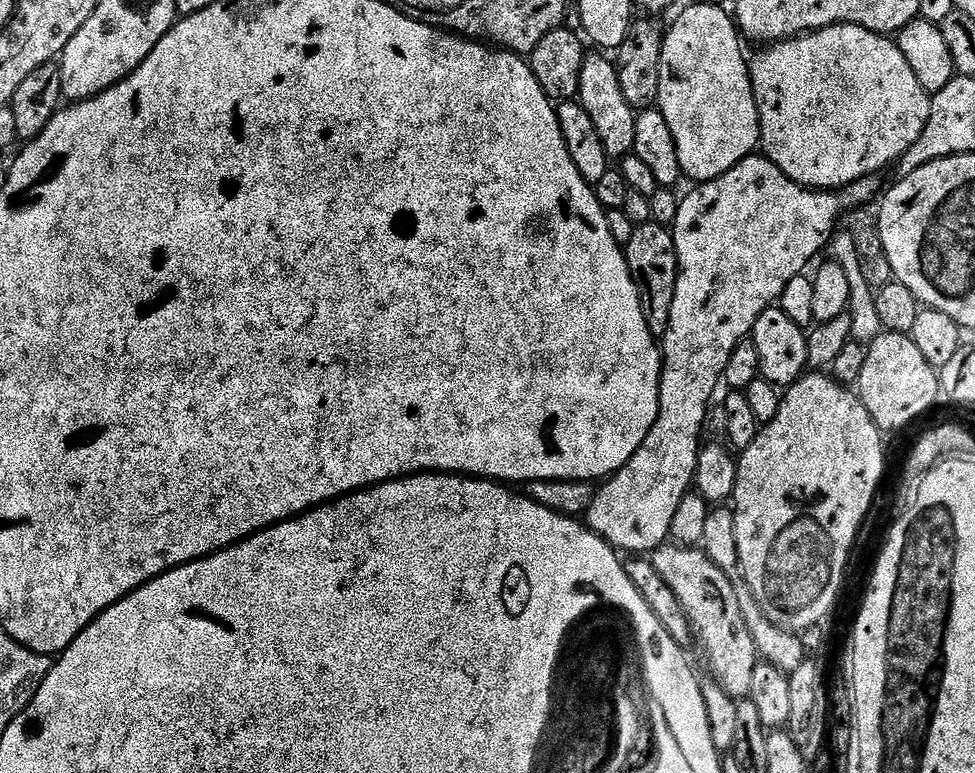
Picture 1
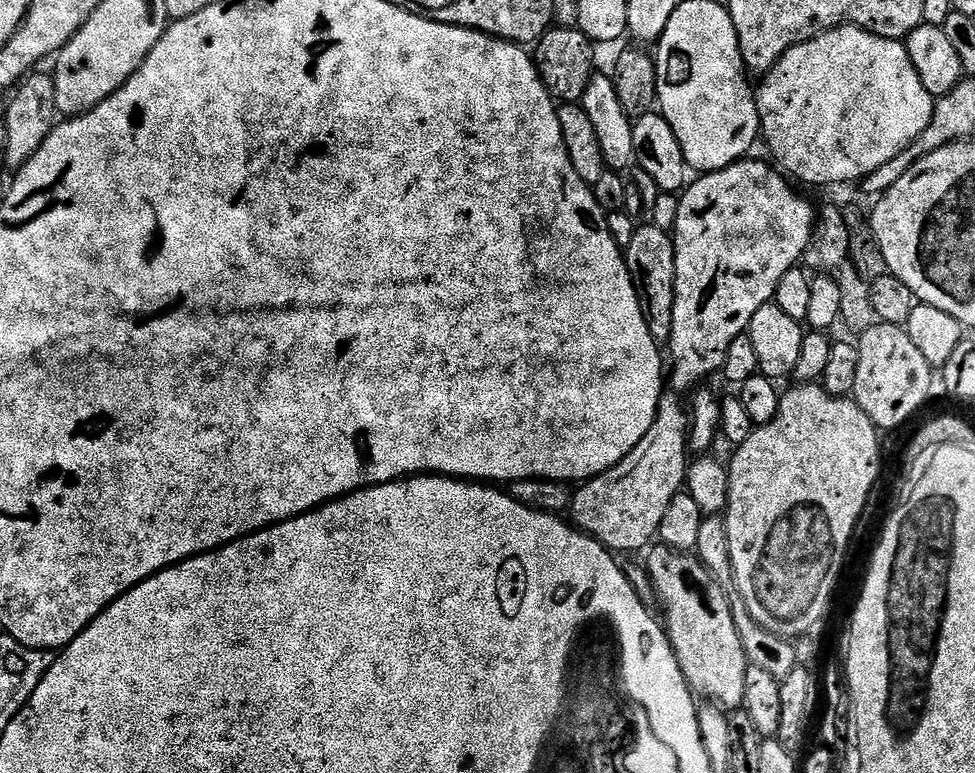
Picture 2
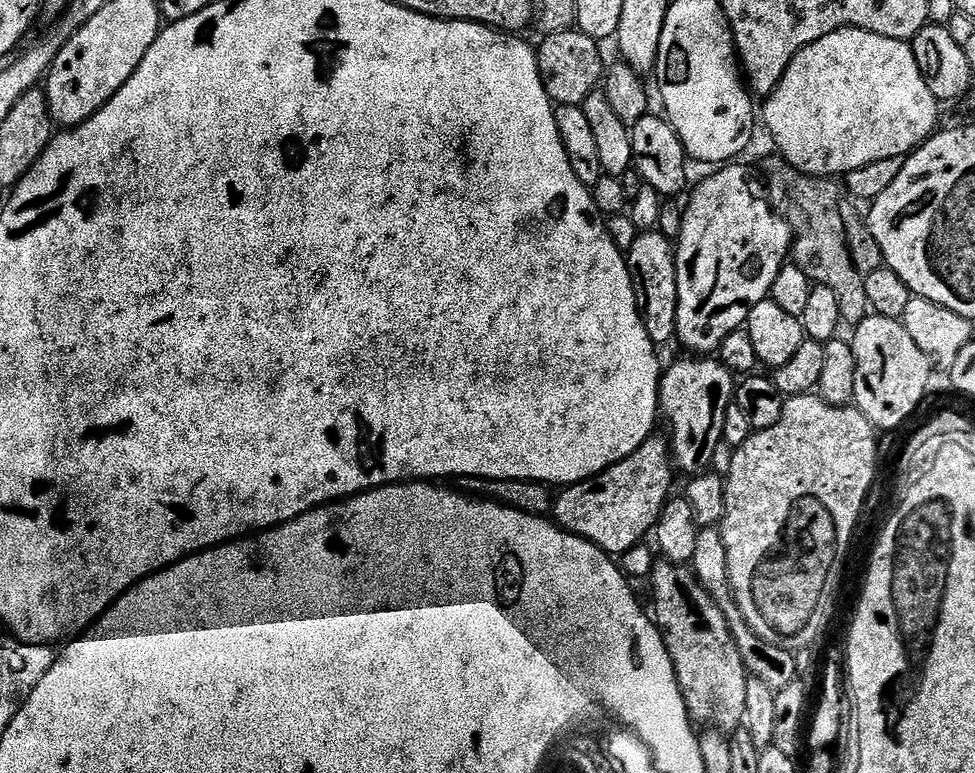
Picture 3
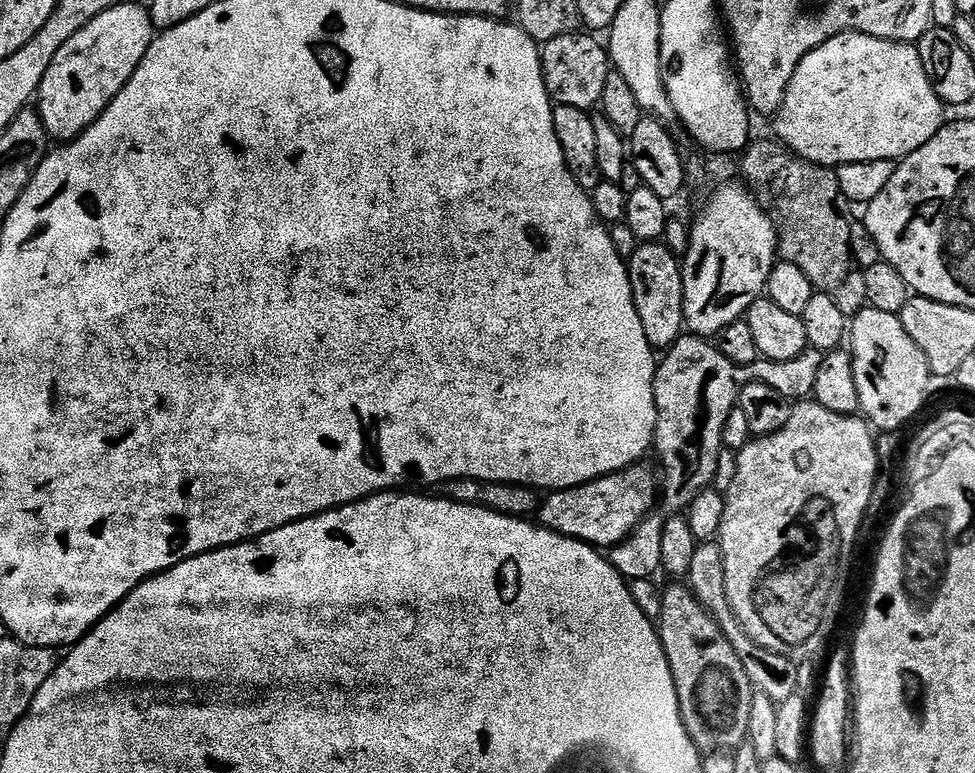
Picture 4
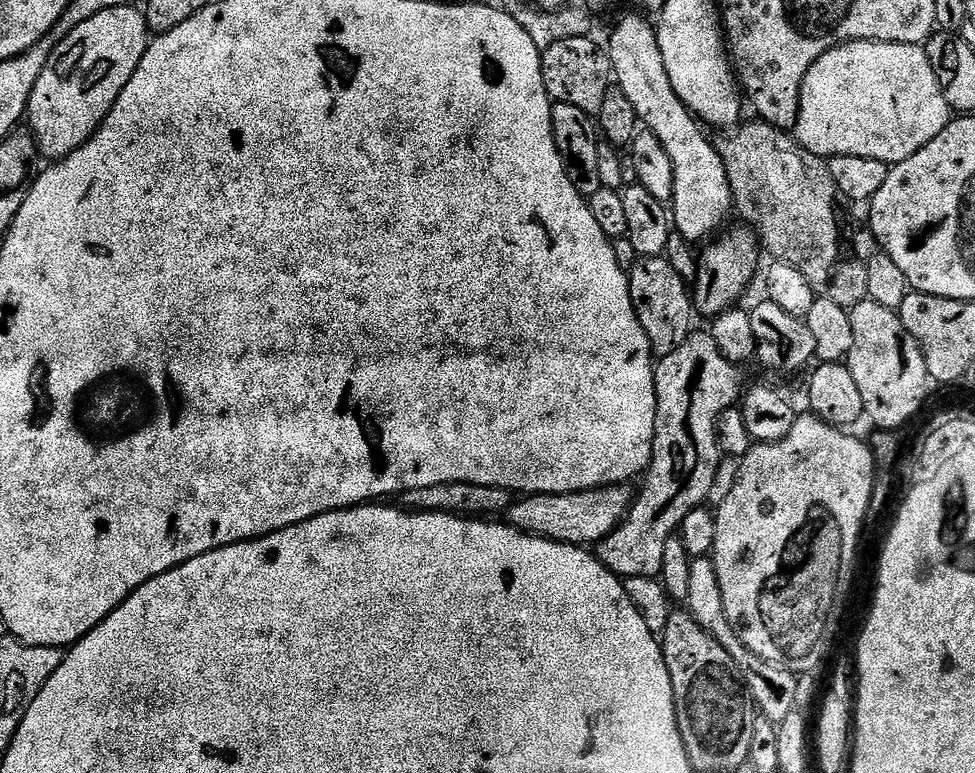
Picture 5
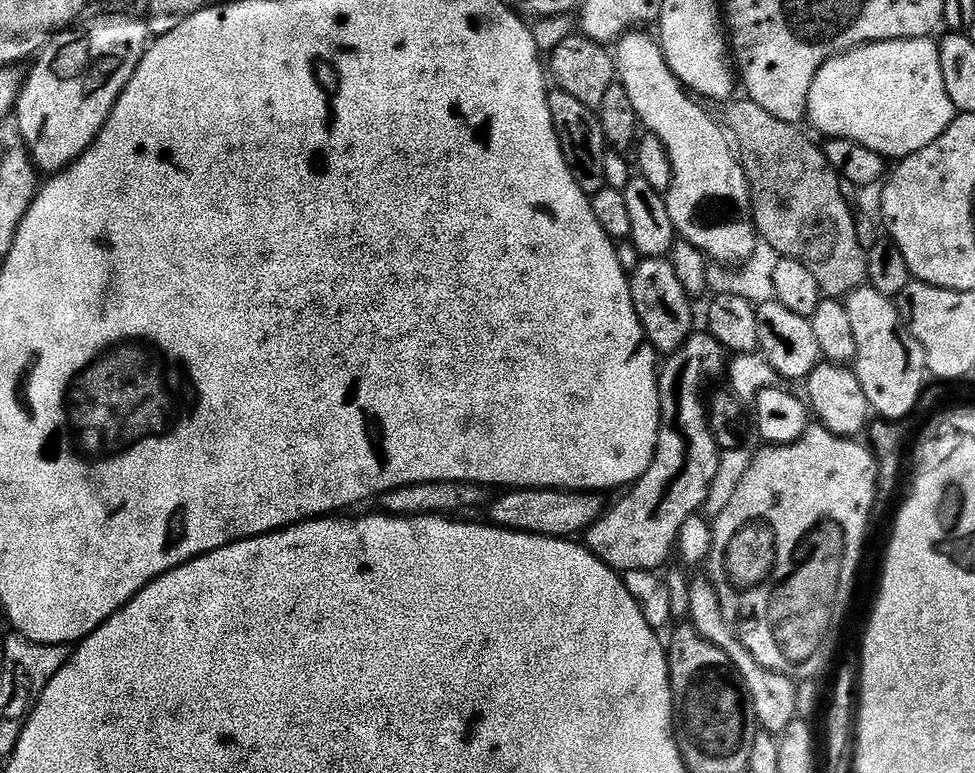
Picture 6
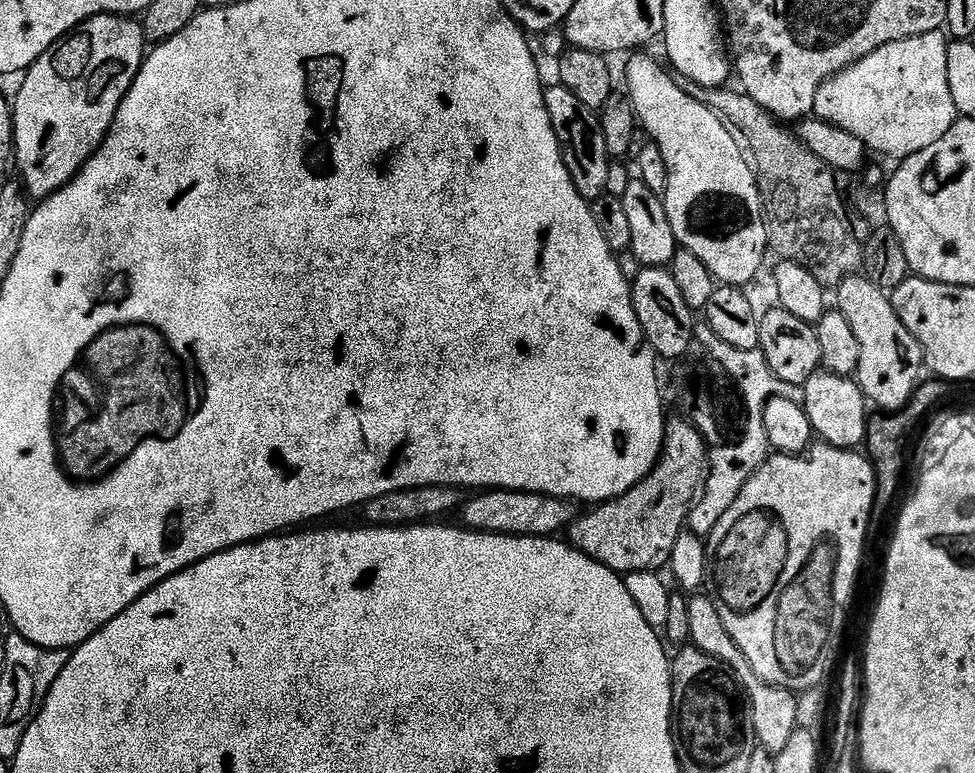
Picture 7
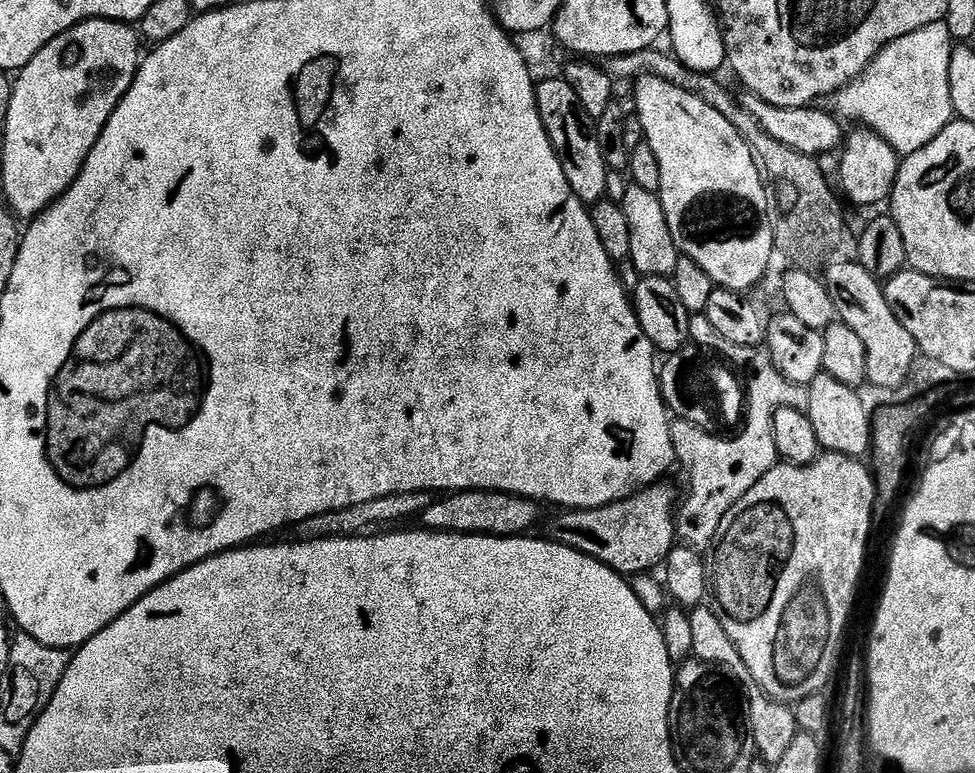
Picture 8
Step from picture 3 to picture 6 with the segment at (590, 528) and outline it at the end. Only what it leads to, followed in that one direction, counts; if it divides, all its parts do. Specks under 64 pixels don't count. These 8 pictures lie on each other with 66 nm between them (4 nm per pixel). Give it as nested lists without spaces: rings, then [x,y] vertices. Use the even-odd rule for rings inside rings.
[[[554,488],[508,490],[491,501],[487,519],[497,528],[529,532],[535,536],[576,538],[588,531],[606,511],[605,497],[595,492],[565,492]]]

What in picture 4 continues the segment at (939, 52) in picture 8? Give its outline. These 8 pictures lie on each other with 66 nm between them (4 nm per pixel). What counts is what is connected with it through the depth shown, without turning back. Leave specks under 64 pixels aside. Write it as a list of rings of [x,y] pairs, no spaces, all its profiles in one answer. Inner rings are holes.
[[[843,32],[826,42],[822,42],[822,46],[810,50],[810,54],[806,54],[806,58],[802,58],[802,62],[798,62],[798,70],[794,70],[794,78],[790,78],[786,98],[774,117],[777,132],[775,135],[778,137],[779,143],[783,144],[795,156],[801,156],[806,162],[814,162],[823,168],[835,170],[850,162],[878,162],[879,160],[899,162],[905,156],[914,154],[914,150],[926,146],[926,142],[930,142],[930,138],[934,138],[934,134],[938,134],[938,130],[946,123],[944,111],[946,111],[945,105],[938,98],[938,94],[926,74],[926,66],[922,66],[920,49],[916,44],[899,44],[893,40],[874,38],[861,32]]]

